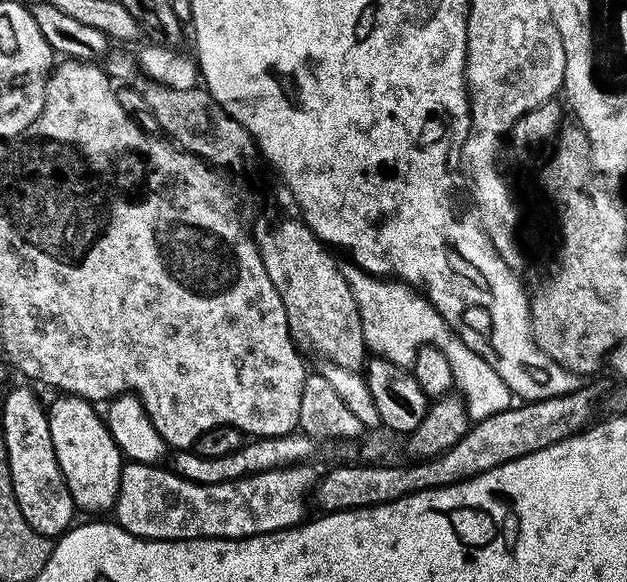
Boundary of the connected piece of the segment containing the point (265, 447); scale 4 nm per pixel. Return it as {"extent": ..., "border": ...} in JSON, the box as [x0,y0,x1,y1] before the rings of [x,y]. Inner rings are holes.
{"extent":[171,433,314,485],"border":[[[293,433],[290,435],[266,435],[246,441],[234,453],[225,453],[222,457],[202,457],[195,449],[176,449],[171,452],[171,470],[181,475],[184,479],[189,479],[202,485],[218,485],[226,481],[241,479],[246,475],[253,475],[258,471],[269,471],[275,467],[289,467],[299,464],[314,447],[313,440],[303,433]]]}

